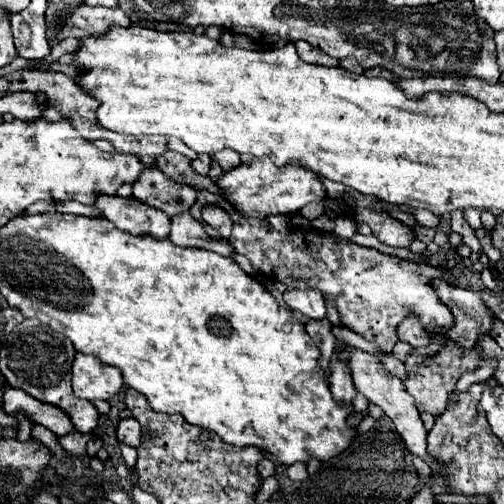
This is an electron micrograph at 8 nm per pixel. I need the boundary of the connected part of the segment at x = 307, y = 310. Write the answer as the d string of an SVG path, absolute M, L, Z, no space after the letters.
M305 288L305 290L285 290L283 300L293 308L305 314L307 318L323 318L325 316L325 300L323 294L315 288Z

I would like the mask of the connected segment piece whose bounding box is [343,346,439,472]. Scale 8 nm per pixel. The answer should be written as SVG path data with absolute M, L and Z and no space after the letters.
M347 346L347 352L343 352L343 356L347 356L347 366L351 368L351 378L353 378L353 384L357 386L357 390L359 390L361 394L365 394L365 398L367 398L369 402L381 406L383 412L395 422L395 428L397 428L397 432L403 436L407 448L409 448L413 454L417 454L417 456L421 456L423 460L427 460L429 466L433 468L433 472L439 472L439 464L435 464L435 462L427 456L427 452L425 452L425 446L427 446L427 442L425 442L427 430L425 430L425 426L423 426L423 422L421 422L421 418L419 418L419 412L417 412L417 408L415 408L415 402L413 402L413 396L405 390L403 382L401 382L397 376L389 374L389 372L383 368L381 360L379 360L377 356L373 356L373 354L367 354L367 352L359 350L359 348Z

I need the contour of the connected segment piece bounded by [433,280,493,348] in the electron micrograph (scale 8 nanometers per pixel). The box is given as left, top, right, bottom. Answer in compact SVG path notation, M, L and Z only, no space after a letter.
M433 280L433 288L439 300L455 316L455 324L447 332L451 340L461 344L463 348L471 348L481 334L489 334L489 320L493 318L493 314L487 310L479 294L461 286L453 286L445 280Z

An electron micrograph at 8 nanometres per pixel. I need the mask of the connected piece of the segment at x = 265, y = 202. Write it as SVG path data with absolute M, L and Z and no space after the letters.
M267 156L255 158L251 164L241 164L231 172L225 172L223 178L217 180L217 184L223 190L223 198L229 200L241 214L257 218L265 218L267 214L291 214L295 210L301 210L309 202L323 202L323 198L327 196L321 176L299 168L299 162L279 168L271 160L267 160Z

